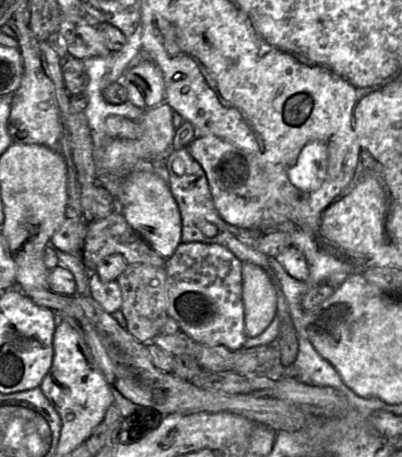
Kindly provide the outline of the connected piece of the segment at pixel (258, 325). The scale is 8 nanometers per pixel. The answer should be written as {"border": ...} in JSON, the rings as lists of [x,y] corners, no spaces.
{"border":[[[242,263],[242,299],[246,336],[261,334],[276,316],[276,291],[268,274],[252,263]]]}

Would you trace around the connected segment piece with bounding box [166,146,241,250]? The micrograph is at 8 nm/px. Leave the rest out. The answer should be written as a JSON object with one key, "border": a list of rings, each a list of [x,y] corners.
{"border":[[[187,146],[177,151],[170,151],[166,158],[166,169],[169,175],[168,187],[181,216],[181,242],[219,244],[229,250],[228,245],[233,244],[233,238],[241,242],[234,233],[229,231],[228,223],[218,214],[211,197],[205,172],[201,165],[189,154]]]}

